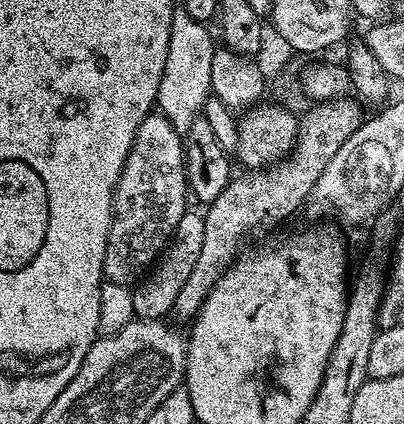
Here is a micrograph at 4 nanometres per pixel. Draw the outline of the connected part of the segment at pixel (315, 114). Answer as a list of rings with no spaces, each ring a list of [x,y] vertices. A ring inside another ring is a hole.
[[[351,97],[321,102],[311,107],[298,122],[296,144],[291,153],[273,165],[245,169],[229,179],[226,188],[216,200],[207,205],[203,213],[203,240],[197,263],[183,285],[184,293],[194,292],[194,304],[200,305],[214,284],[232,265],[242,240],[256,230],[270,228],[292,215],[311,197],[313,186],[332,161],[338,148],[364,121],[366,114],[359,101]],[[352,101],[352,102],[351,102]],[[361,110],[361,111],[360,111]],[[240,174],[240,175],[239,175]]]

